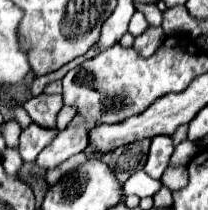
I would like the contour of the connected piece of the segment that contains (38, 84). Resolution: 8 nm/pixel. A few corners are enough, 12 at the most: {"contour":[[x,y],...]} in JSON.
{"contour":[[90,48],[60,69],[35,77],[29,87],[32,96],[43,92],[47,84],[61,80],[69,70],[83,60],[93,58],[97,52]]}

